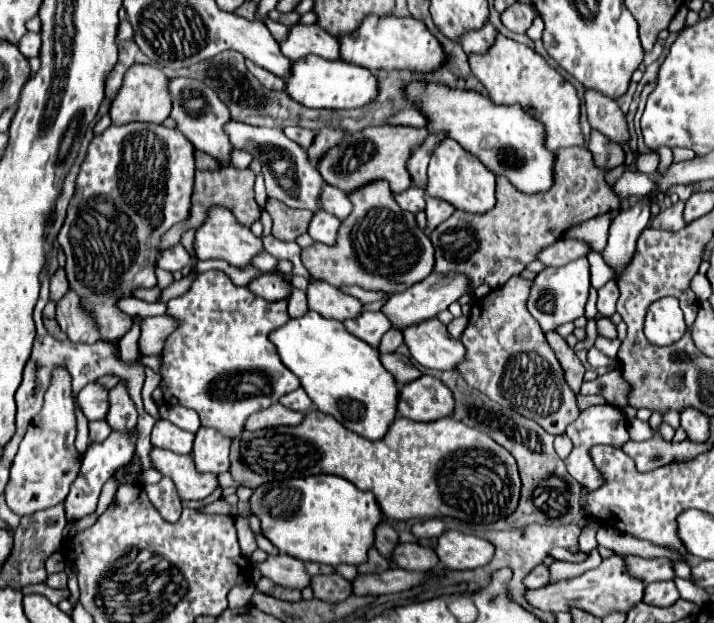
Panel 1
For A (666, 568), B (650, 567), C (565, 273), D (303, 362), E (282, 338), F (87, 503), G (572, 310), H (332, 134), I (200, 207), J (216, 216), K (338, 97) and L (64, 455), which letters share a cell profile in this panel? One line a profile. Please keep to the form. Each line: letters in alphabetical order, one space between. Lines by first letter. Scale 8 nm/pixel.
A B
C G
D E
F
H
I
J
K
L

